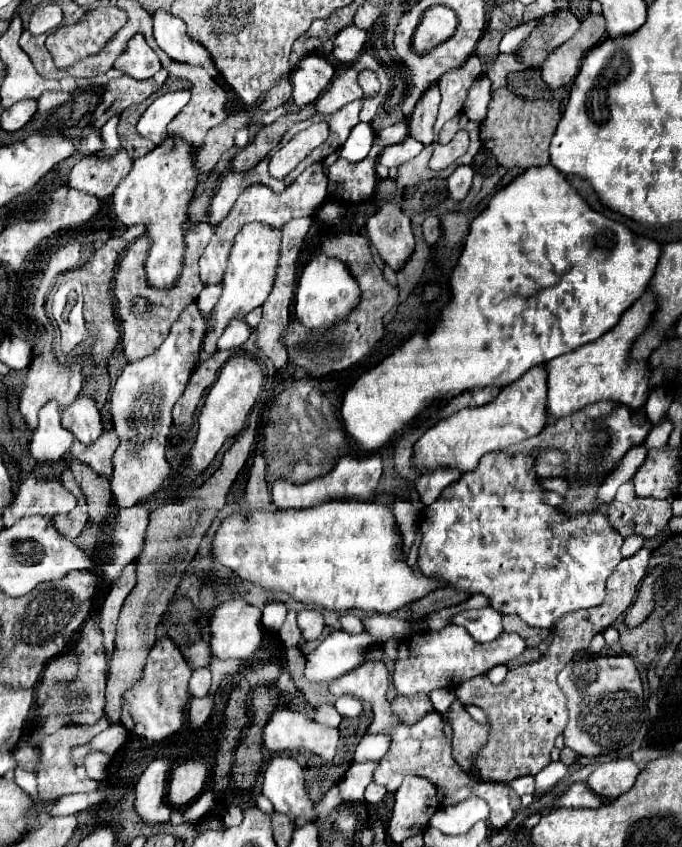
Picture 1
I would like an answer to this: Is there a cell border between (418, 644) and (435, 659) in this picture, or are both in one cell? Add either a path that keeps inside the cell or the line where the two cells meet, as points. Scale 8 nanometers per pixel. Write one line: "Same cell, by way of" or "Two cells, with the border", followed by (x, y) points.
Same cell, by way of (439, 656)

